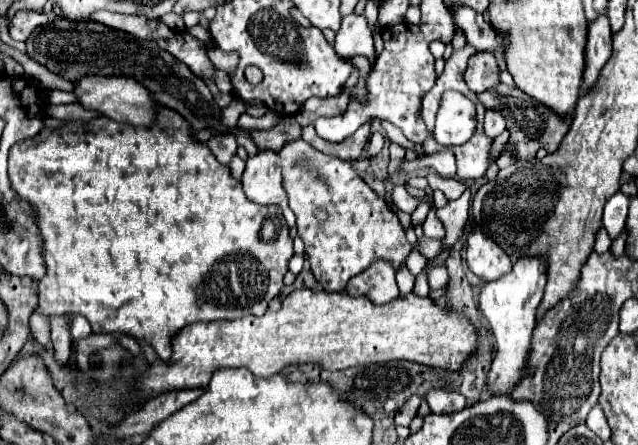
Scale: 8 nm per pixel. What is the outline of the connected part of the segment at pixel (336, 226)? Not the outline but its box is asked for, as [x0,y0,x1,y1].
[279,139,411,291]

